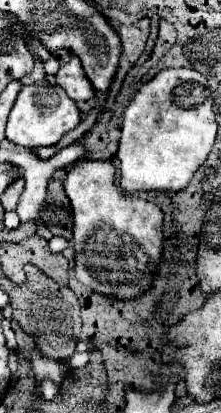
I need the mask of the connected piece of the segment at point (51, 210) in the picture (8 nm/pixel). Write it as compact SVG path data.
M58 169L52 175L52 179L48 183L46 205L40 211L40 219L54 235L60 235L60 237L70 241L72 239L72 227L74 227L74 215L72 215L70 199L62 187L64 177L66 177L64 169Z

